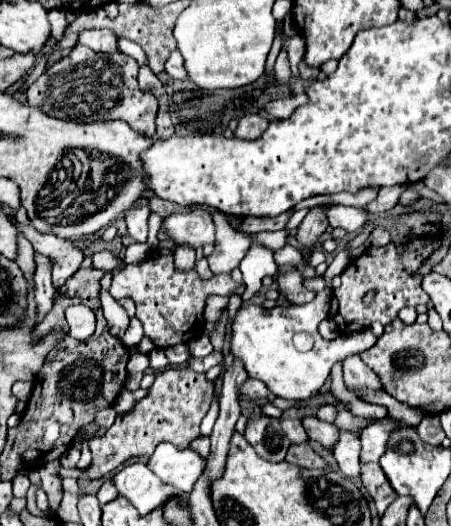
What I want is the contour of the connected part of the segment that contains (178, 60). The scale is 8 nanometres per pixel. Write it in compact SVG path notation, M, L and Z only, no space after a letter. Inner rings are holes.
M173 51L165 63L165 71L173 77L173 79L187 79L185 69L183 69L183 57L179 51Z

